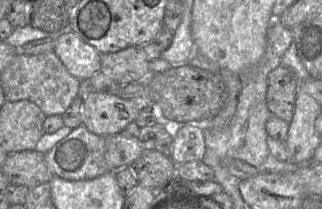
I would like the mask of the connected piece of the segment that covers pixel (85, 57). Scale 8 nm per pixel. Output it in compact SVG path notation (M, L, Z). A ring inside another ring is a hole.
M73 31L55 40L54 53L67 71L80 81L88 80L101 70L101 54Z

